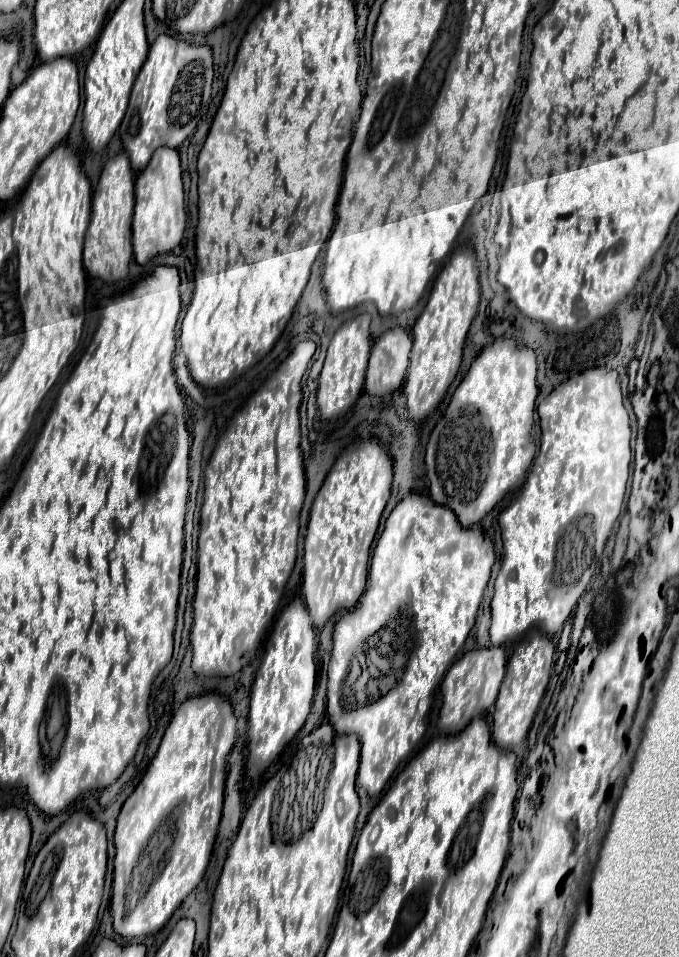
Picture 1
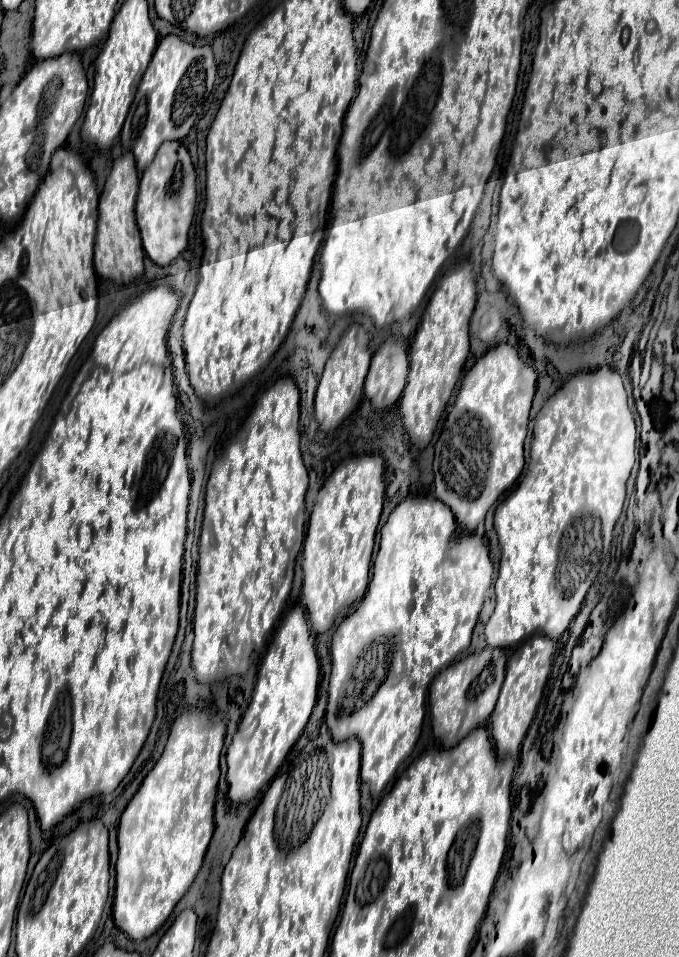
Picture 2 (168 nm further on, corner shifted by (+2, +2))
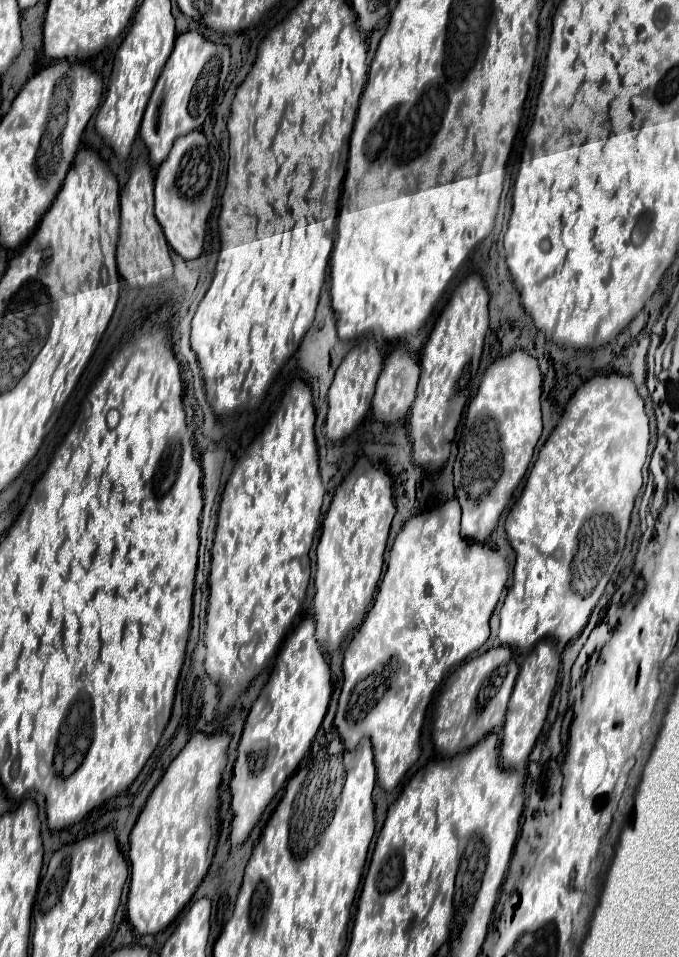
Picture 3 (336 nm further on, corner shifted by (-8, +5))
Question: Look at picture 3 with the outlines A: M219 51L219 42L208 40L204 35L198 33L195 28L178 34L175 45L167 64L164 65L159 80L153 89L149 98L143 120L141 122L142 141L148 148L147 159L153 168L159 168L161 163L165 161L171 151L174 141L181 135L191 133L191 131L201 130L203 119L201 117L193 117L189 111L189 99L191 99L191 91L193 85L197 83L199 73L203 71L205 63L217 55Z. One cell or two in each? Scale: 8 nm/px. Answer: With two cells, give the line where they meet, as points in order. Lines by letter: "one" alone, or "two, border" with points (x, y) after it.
A: one

